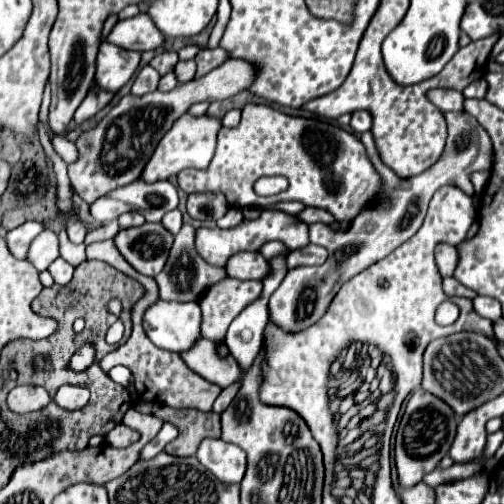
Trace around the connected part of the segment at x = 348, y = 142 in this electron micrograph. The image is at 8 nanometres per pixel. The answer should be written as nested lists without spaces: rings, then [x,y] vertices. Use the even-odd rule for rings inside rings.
[[[245,105],[239,127],[219,131],[215,157],[211,159],[207,169],[185,169],[177,173],[177,183],[185,193],[195,191],[221,191],[227,197],[231,207],[265,207],[277,201],[299,201],[305,207],[317,207],[329,211],[337,221],[351,221],[365,209],[371,201],[377,199],[381,189],[381,179],[377,171],[357,171],[361,169],[361,141],[359,137],[319,119],[303,119],[289,117],[265,105]],[[263,175],[283,175],[289,181],[289,189],[275,197],[259,197],[253,191],[253,183]]]

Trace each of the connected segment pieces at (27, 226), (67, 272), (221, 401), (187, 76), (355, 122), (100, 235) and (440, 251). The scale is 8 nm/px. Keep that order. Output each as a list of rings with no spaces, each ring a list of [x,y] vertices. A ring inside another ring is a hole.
[[[27,221],[19,227],[15,227],[13,231],[7,233],[7,245],[9,245],[9,251],[13,257],[17,259],[25,259],[27,255],[27,249],[29,249],[29,243],[43,231],[43,225],[37,223],[37,221]]]
[[[57,259],[49,265],[47,271],[51,273],[51,277],[57,285],[67,285],[71,281],[71,275],[73,275],[73,265],[69,265],[65,259]]]
[[[233,383],[231,387],[225,387],[215,400],[213,411],[215,411],[215,413],[223,413],[223,411],[229,407],[229,403],[233,401],[233,398],[236,396],[238,390],[239,384],[237,383]]]
[[[193,59],[191,61],[179,61],[177,65],[175,65],[175,75],[177,75],[177,81],[179,83],[187,83],[187,81],[191,81],[193,77],[195,77],[197,70],[197,65]]]
[[[355,111],[351,115],[351,129],[355,133],[365,133],[371,129],[371,113],[369,111]]]
[[[111,222],[109,225],[88,232],[85,237],[84,244],[88,246],[89,244],[95,241],[103,241],[106,239],[113,238],[118,232],[119,232],[118,223]]]
[[[437,245],[437,267],[439,267],[443,277],[453,275],[453,271],[457,267],[457,261],[459,261],[459,253],[457,253],[455,247]]]

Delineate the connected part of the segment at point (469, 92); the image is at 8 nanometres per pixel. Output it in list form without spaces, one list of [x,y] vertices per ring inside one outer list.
[[[480,78],[469,84],[469,87],[463,91],[465,97],[475,97],[475,99],[483,99],[487,93],[488,83],[485,78]]]

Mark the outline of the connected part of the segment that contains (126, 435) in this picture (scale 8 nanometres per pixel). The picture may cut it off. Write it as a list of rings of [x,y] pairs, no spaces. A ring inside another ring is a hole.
[[[123,423],[115,425],[115,427],[105,435],[105,441],[107,441],[109,445],[113,445],[113,447],[129,447],[129,445],[135,443],[137,439],[139,439],[139,433],[133,431],[133,429],[129,429],[129,427],[123,425]]]

